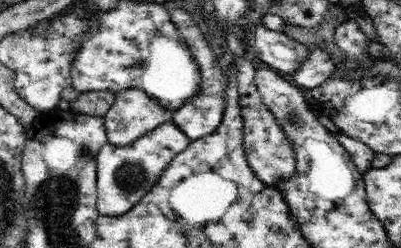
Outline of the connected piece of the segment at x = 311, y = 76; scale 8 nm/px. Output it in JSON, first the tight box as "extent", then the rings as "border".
{"extent":[289,44,336,90],"border":[[[321,44],[321,47],[308,49],[308,57],[289,79],[291,81],[295,79],[302,88],[311,90],[323,85],[336,69],[330,52]]]}

